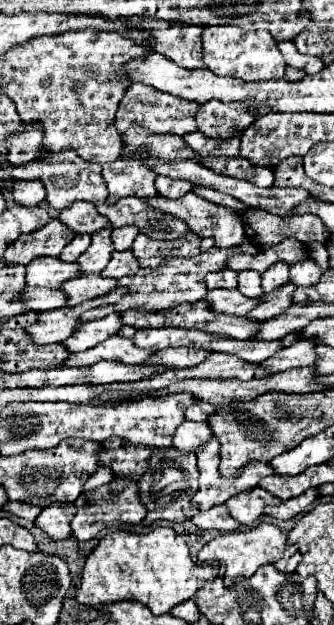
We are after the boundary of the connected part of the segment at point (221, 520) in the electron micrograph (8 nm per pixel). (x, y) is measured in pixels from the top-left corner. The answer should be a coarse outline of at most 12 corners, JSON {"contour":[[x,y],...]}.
{"contour":[[226,506],[198,512],[192,522],[202,530],[234,532],[242,528]]}

